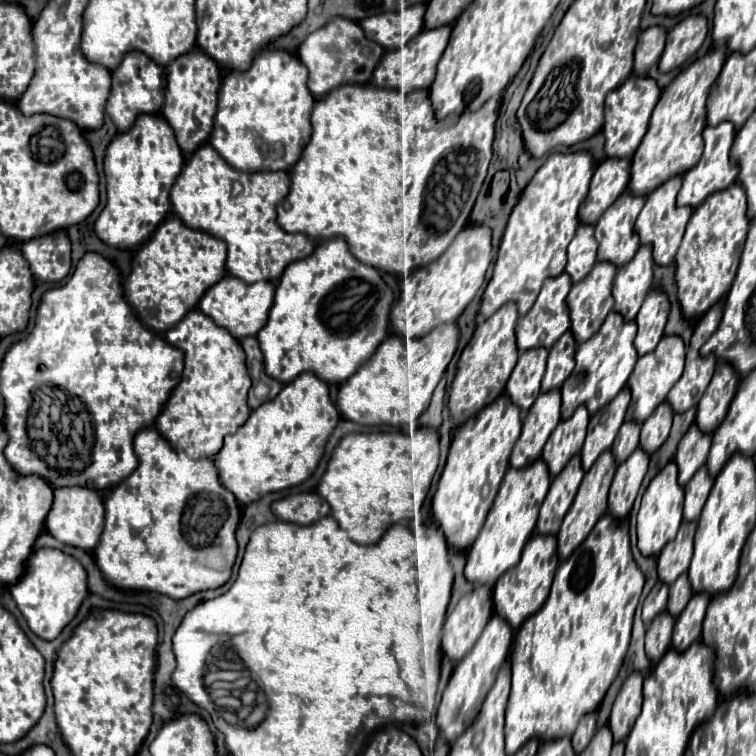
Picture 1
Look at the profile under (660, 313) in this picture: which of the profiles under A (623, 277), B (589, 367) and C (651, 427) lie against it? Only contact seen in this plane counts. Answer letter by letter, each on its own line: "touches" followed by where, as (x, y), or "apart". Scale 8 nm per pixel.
A: touches (642, 302)
B: touches (634, 338)
C: apart

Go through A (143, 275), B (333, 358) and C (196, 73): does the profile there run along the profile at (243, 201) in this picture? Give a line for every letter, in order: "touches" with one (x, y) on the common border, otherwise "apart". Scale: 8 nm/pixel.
A: touches (204, 232)
B: touches (297, 260)
C: touches (196, 149)

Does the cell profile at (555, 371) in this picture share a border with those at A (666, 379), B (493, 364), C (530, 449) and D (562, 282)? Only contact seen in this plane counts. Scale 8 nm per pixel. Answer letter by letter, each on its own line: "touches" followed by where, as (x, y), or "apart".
A: apart
B: apart
C: touches (550, 389)
D: touches (558, 337)

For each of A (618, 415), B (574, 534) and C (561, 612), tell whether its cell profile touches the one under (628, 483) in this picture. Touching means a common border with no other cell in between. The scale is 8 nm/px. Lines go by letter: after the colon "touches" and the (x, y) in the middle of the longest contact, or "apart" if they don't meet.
A: apart
B: touches (606, 499)
C: touches (615, 518)

